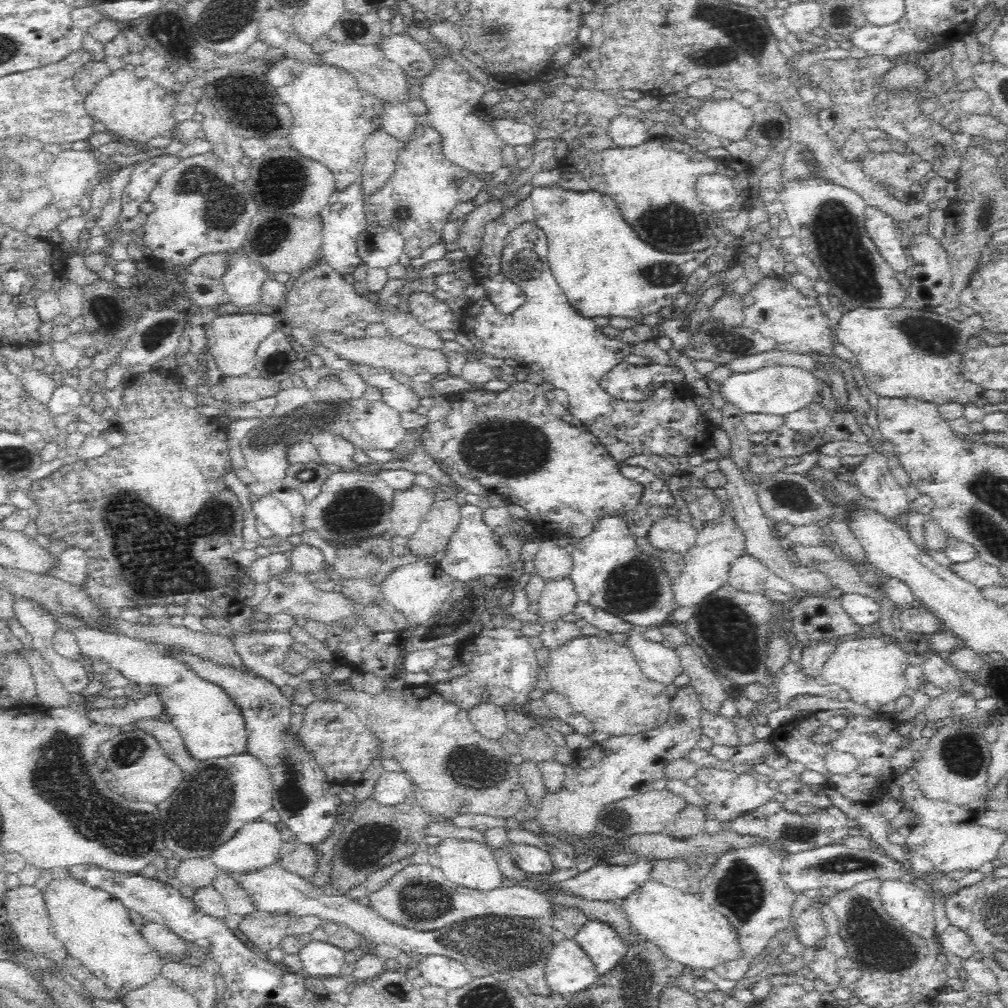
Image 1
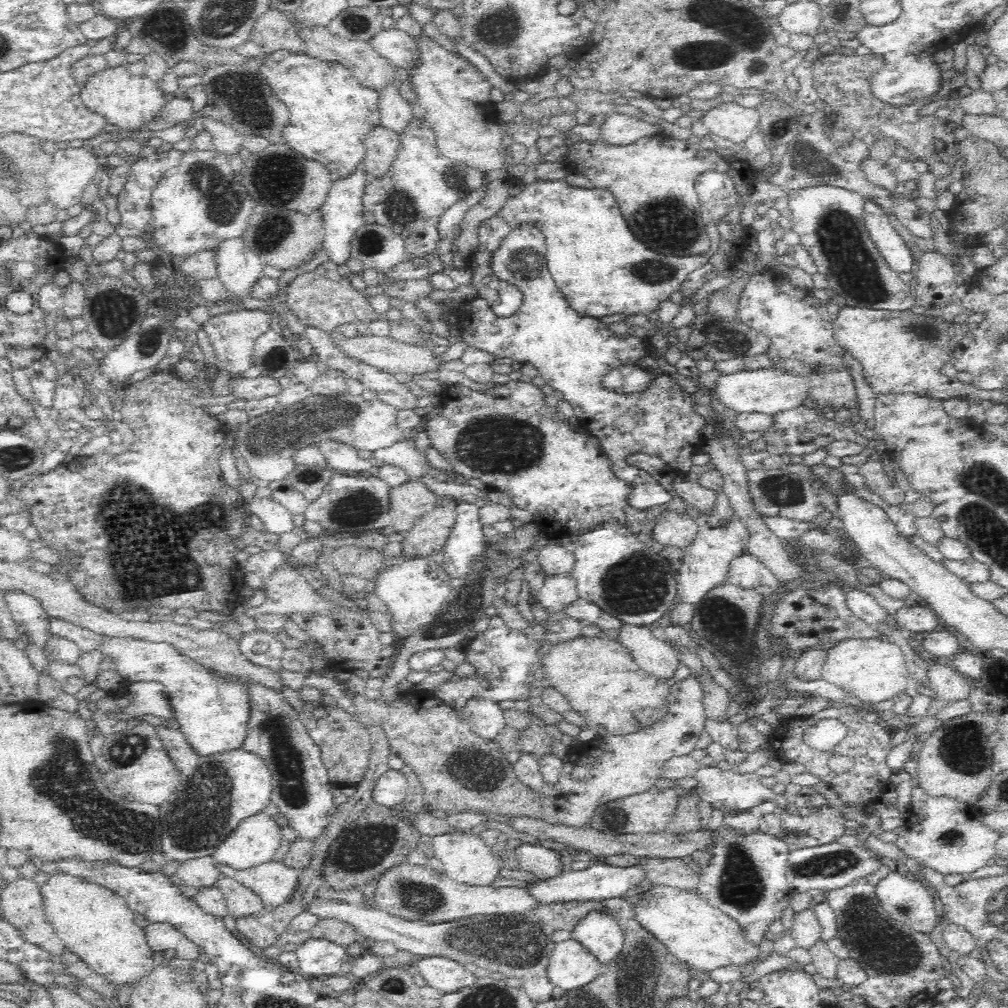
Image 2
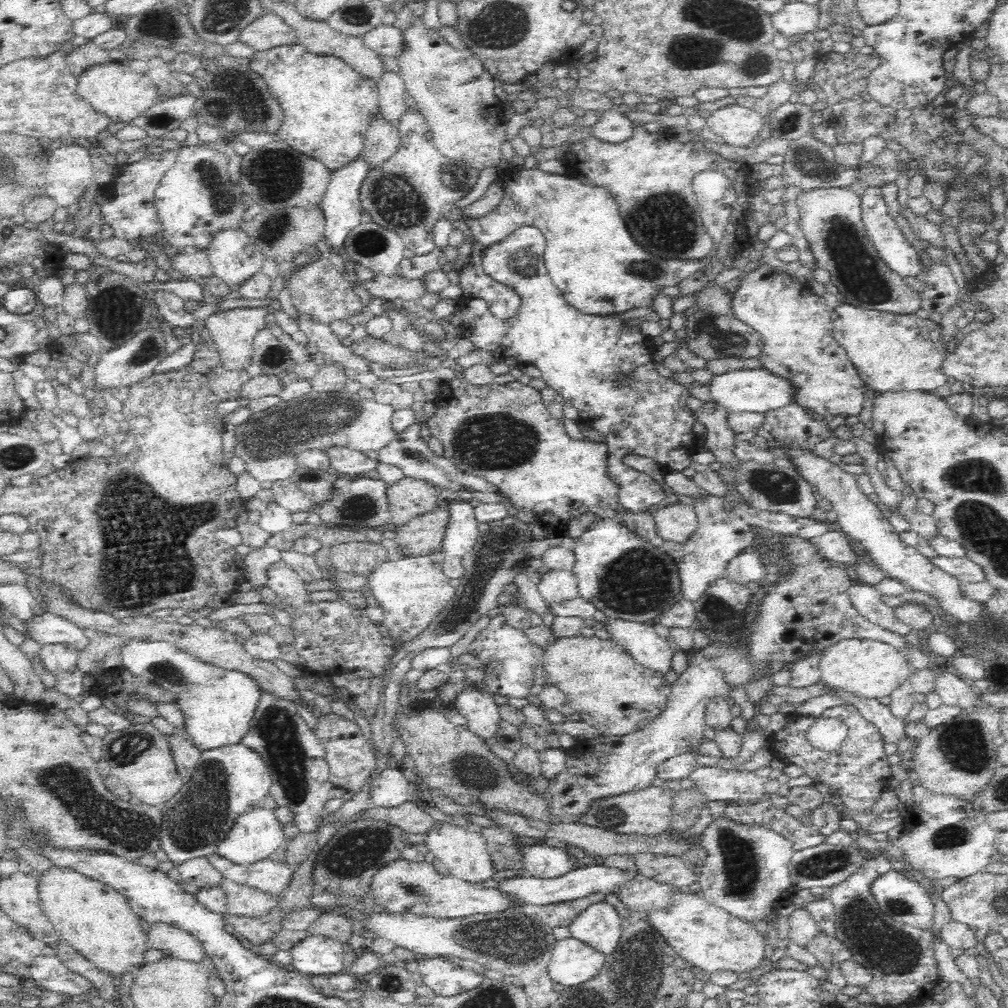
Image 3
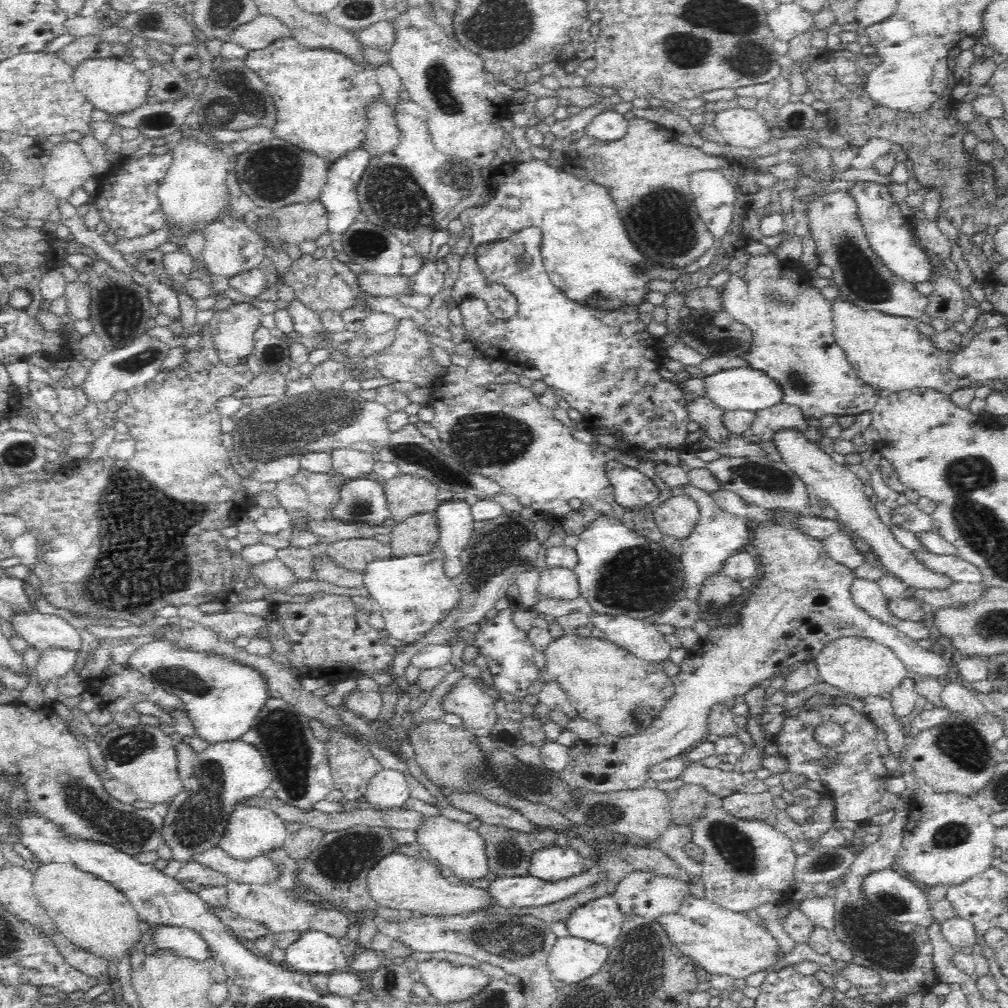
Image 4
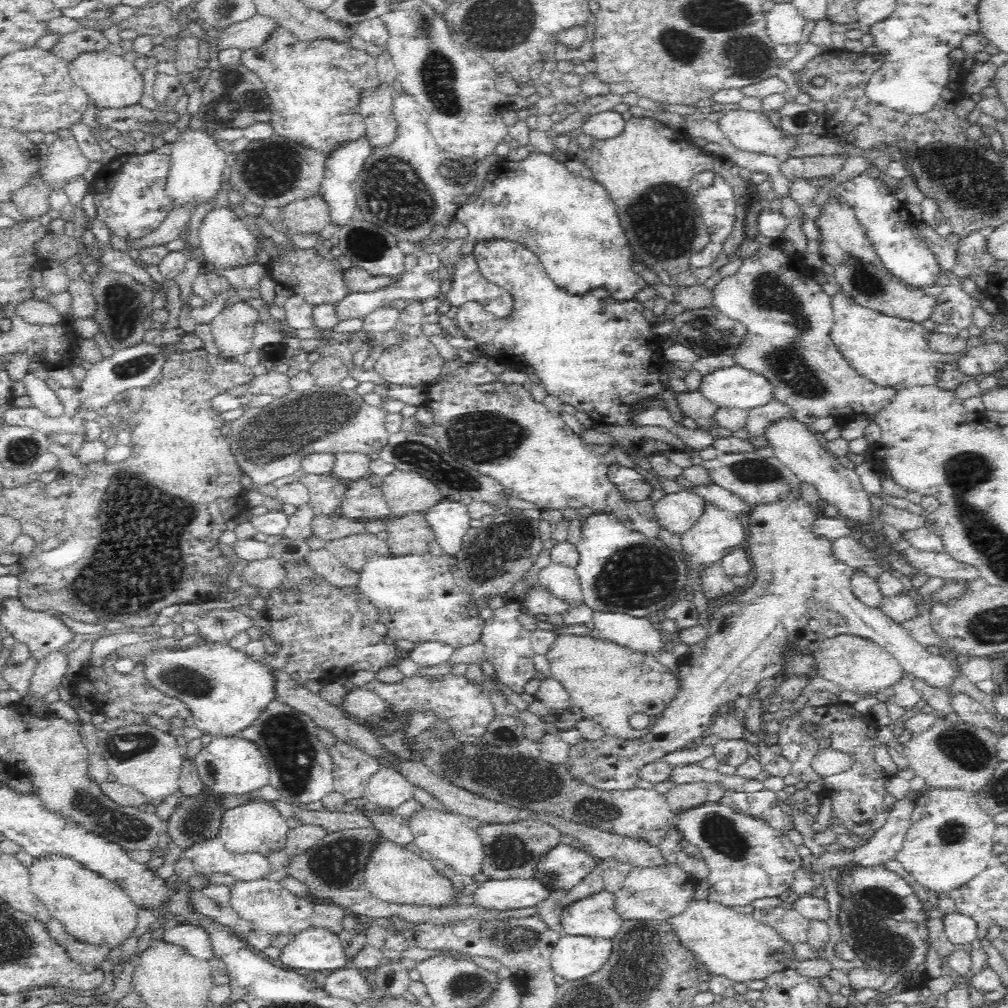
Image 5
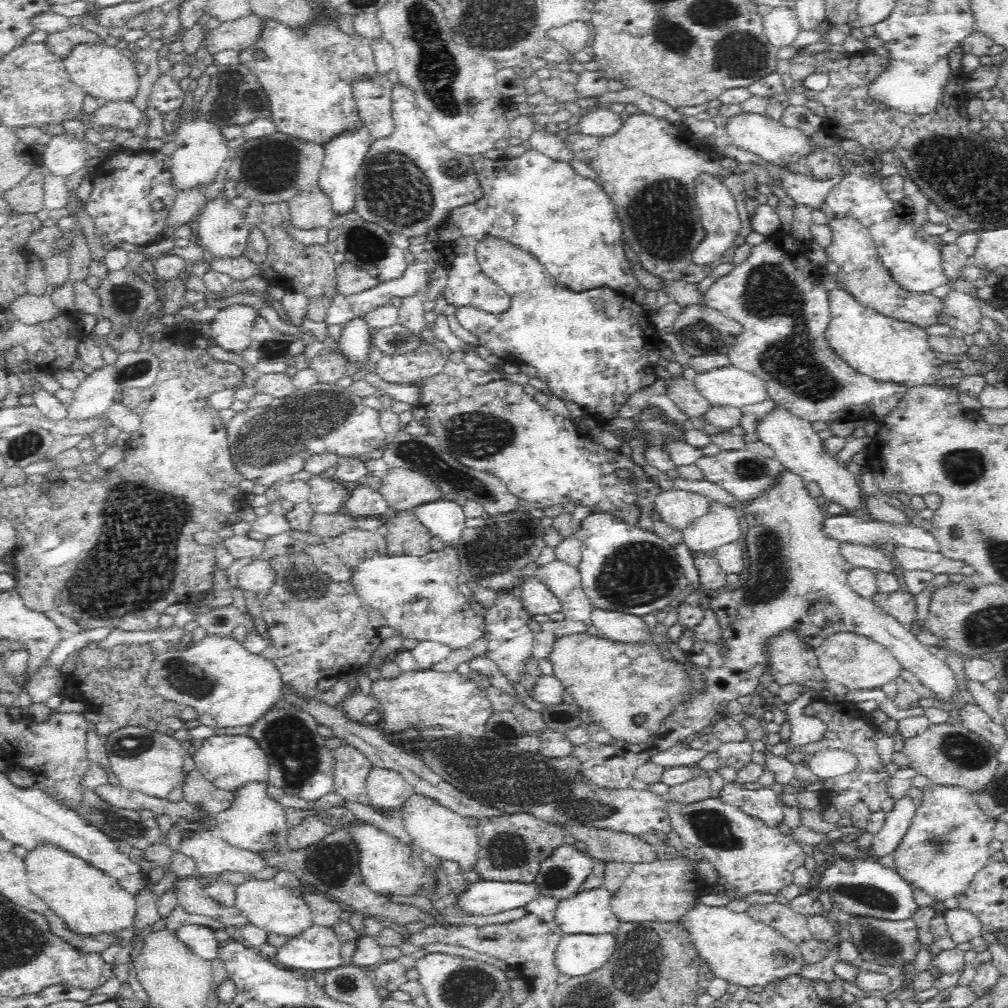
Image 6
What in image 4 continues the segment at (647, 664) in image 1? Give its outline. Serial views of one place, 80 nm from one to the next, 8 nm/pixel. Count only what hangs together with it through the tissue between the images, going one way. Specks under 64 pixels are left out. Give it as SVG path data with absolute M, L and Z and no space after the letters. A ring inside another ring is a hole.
M598 613L590 617L589 622L601 630L602 634L606 634L606 640L656 666L662 666L673 649L658 631L656 624L649 624L646 620Z

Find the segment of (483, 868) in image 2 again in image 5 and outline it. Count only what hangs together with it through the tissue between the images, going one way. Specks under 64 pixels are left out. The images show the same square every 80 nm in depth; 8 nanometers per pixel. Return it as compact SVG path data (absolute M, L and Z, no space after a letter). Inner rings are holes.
M422 807L412 815L409 825L414 835L413 842L418 846L420 853L431 854L433 858L442 860L446 866L454 868L455 874L462 876L476 876L482 870L484 862L483 842L480 835L467 824L467 820L452 812L438 811Z

